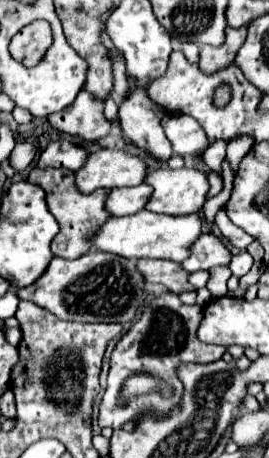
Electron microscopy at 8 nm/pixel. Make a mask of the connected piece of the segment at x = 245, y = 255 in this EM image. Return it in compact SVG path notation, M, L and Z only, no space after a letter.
M239 250L233 254L231 262L229 262L229 268L233 272L233 276L243 276L249 272L249 268L253 266L253 256L247 252L247 250Z

